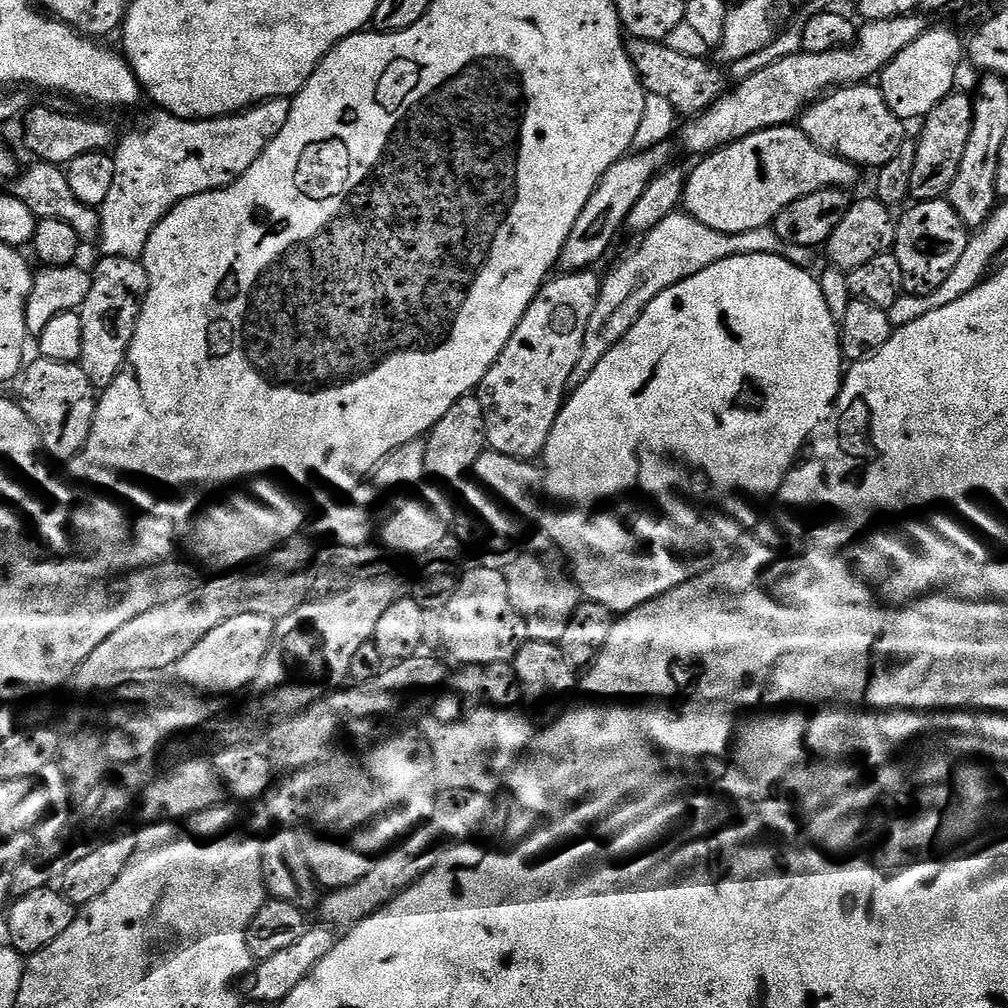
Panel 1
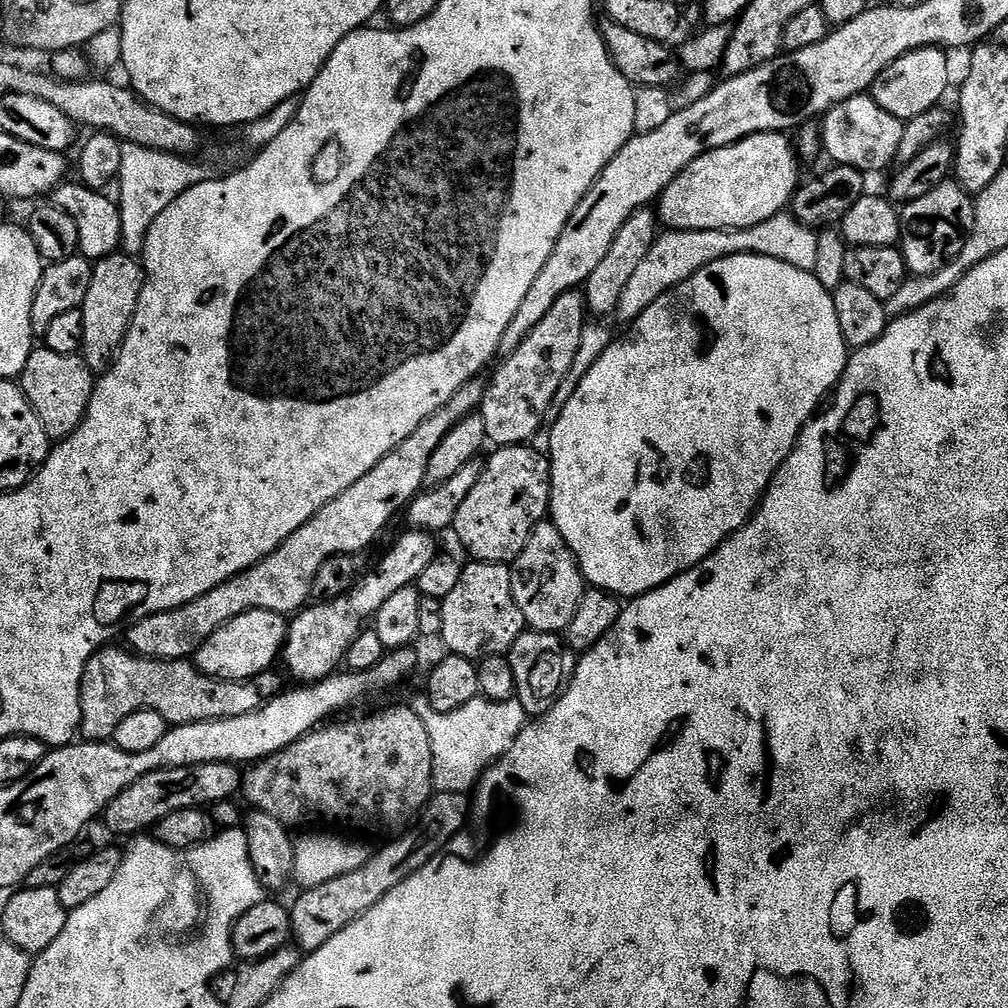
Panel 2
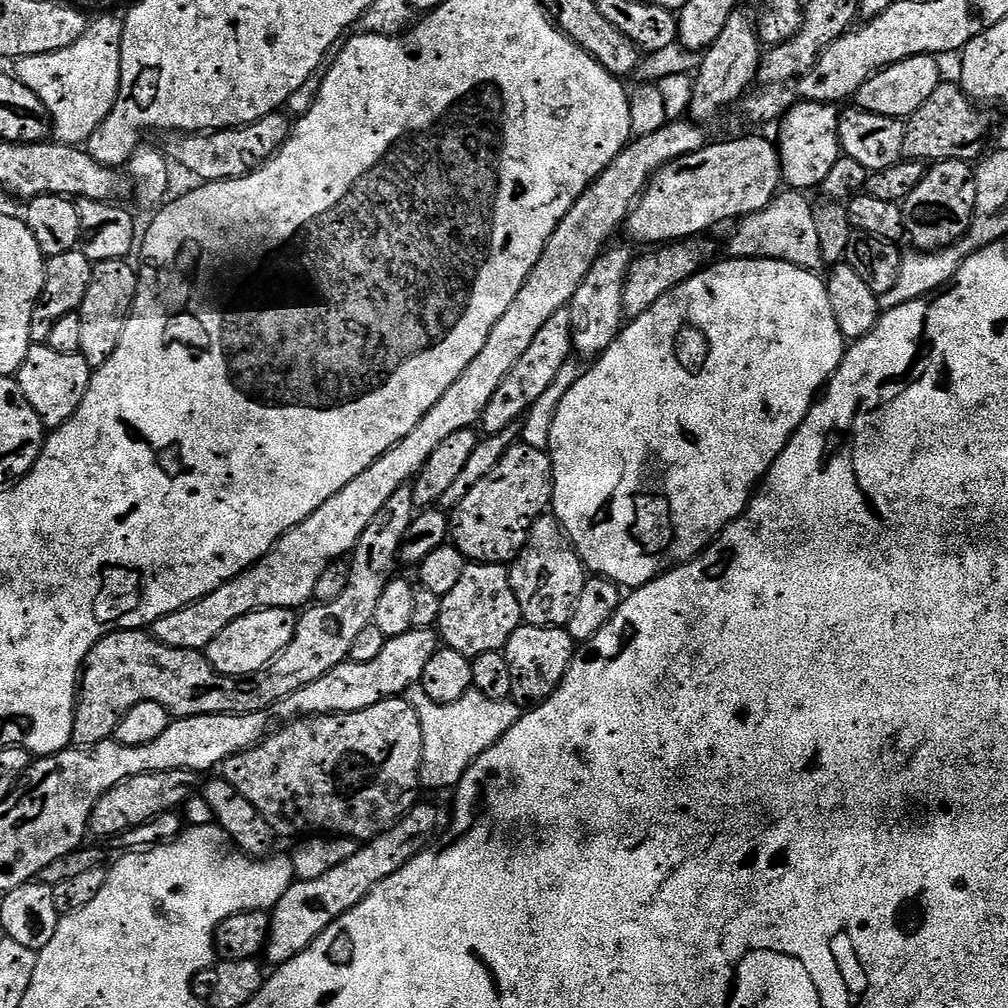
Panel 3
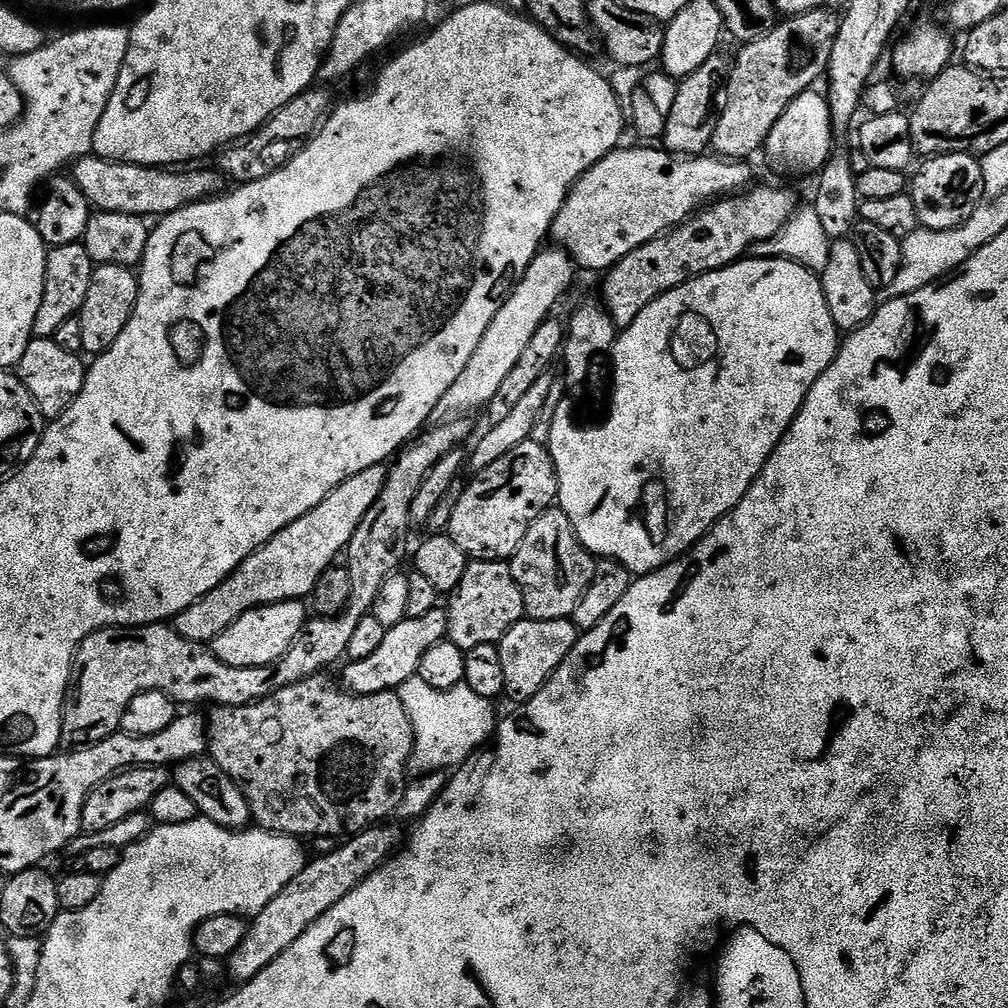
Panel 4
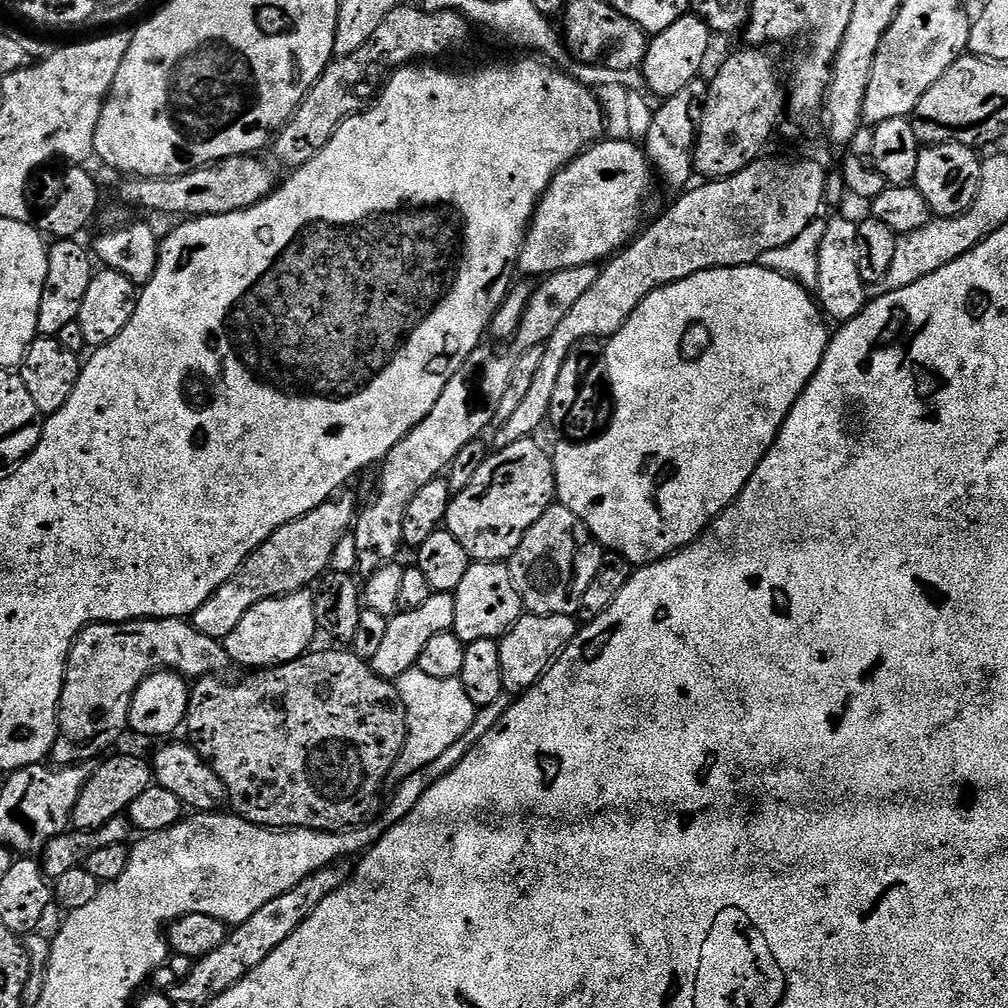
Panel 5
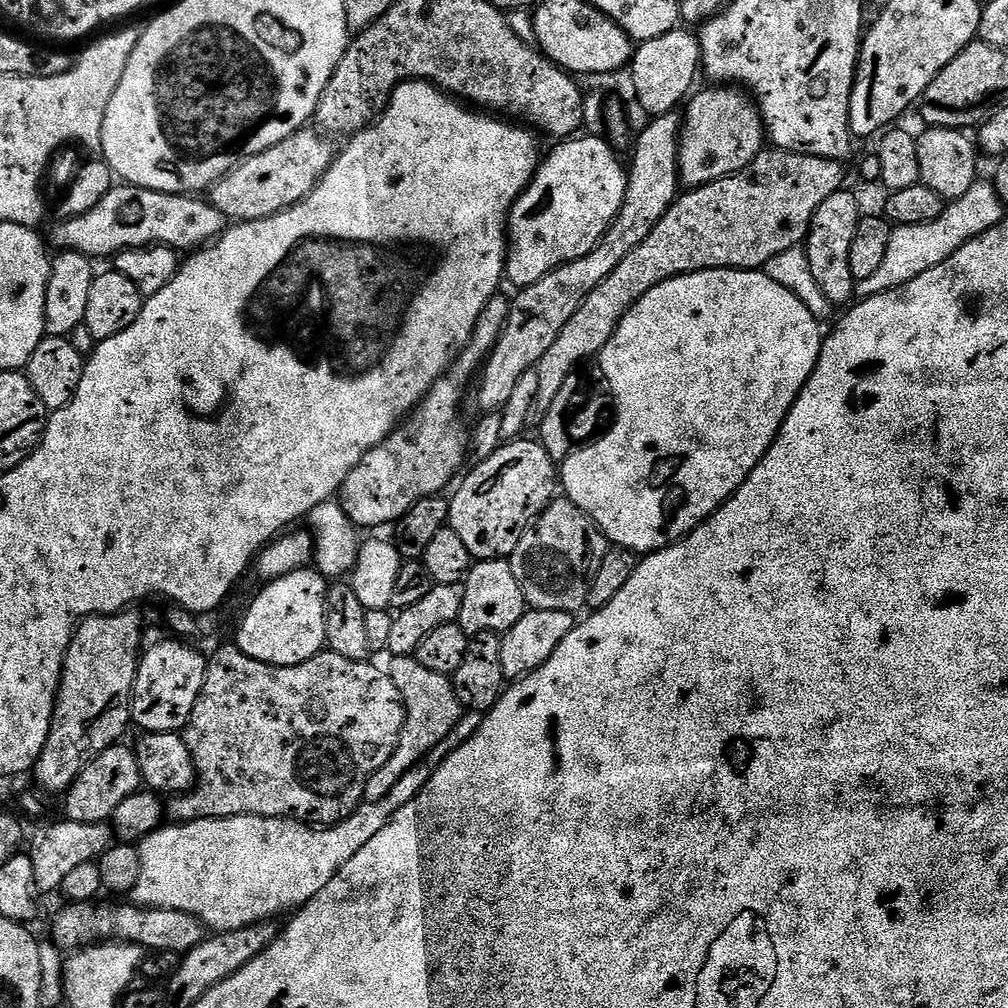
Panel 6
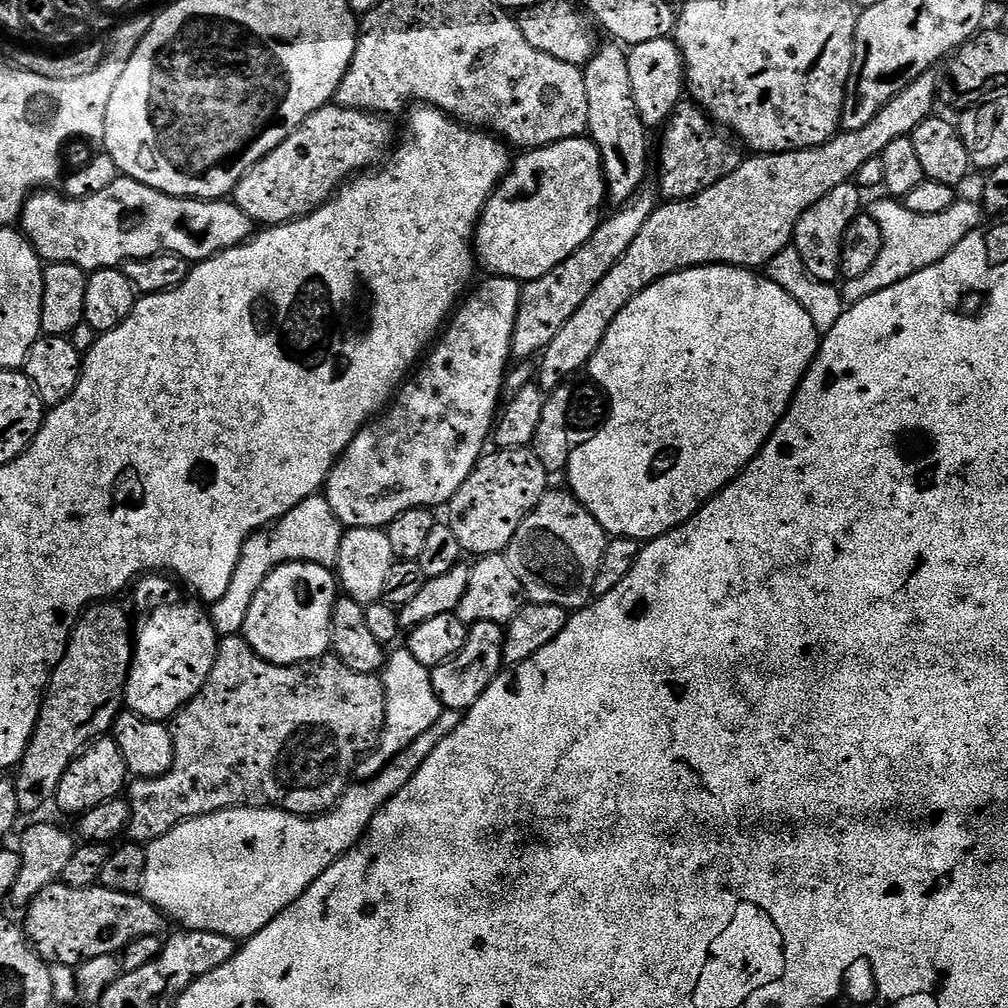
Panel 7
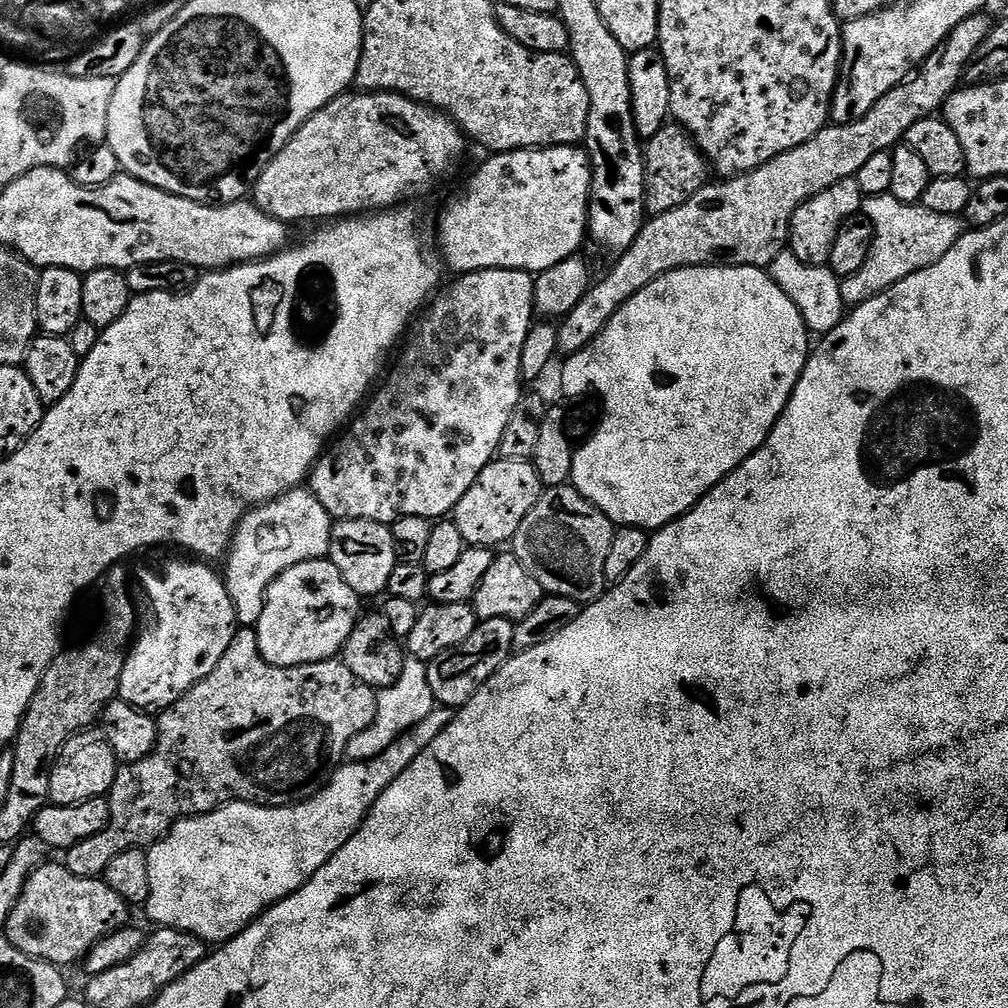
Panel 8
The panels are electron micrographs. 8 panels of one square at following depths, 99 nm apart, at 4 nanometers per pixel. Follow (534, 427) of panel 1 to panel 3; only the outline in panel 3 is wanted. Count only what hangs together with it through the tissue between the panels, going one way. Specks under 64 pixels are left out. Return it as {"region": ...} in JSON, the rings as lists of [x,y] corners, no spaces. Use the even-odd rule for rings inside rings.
{"region":[[[563,308],[558,310],[558,314],[550,314],[546,326],[542,326],[542,330],[538,330],[538,335],[534,337],[534,343],[526,349],[526,354],[522,354],[522,359],[514,365],[514,370],[506,374],[502,386],[498,386],[498,391],[491,396],[486,410],[480,416],[479,427],[483,435],[502,434],[502,430],[523,421],[530,406],[534,406],[534,402],[538,402],[538,398],[542,398],[542,394],[550,390],[550,382],[554,382],[558,370],[566,366],[573,352],[570,314],[568,308]]]}

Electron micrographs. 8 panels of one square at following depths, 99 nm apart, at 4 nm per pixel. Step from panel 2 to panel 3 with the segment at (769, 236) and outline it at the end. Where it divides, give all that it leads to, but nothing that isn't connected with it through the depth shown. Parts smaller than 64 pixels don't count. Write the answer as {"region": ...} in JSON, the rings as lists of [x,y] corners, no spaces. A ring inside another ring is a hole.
{"region":[[[781,190],[761,212],[743,217],[728,240],[727,255],[733,260],[781,260],[808,271],[823,267],[821,242],[814,204],[803,191]]]}

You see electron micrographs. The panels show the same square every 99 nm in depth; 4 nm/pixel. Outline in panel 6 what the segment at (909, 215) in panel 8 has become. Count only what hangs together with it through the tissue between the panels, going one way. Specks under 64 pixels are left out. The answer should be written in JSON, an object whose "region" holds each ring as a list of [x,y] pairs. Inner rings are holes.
{"region":[[[977,179],[976,184],[970,186],[970,190],[966,190],[966,194],[962,194],[960,200],[951,201],[945,207],[944,212],[938,214],[938,218],[934,218],[934,222],[918,222],[918,226],[895,225],[890,234],[890,247],[886,249],[885,258],[878,265],[878,270],[874,270],[874,274],[870,278],[856,281],[855,299],[862,301],[882,294],[886,290],[894,290],[898,286],[906,286],[910,282],[914,282],[914,278],[918,278],[918,274],[926,274],[926,270],[934,270],[934,266],[942,266],[942,262],[946,262],[955,252],[962,250],[962,246],[966,246],[966,242],[986,234],[992,227],[1005,219],[1005,216],[1006,206],[998,198],[996,187],[987,179]]]}

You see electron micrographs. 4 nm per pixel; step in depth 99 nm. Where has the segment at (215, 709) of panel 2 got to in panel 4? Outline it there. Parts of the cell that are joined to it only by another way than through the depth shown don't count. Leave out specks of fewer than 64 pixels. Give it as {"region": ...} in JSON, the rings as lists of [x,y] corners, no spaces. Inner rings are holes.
{"region":[[[453,418],[432,426],[436,428],[429,427],[421,431],[411,443],[401,448],[395,459],[391,461],[386,486],[382,486],[382,494],[378,494],[378,502],[374,502],[374,506],[366,510],[366,518],[362,518],[358,530],[354,530],[354,538],[350,538],[346,549],[346,560],[348,556],[346,567],[350,574],[350,598],[345,611],[339,612],[337,616],[316,616],[309,619],[299,638],[290,646],[290,650],[286,650],[282,658],[266,666],[226,666],[226,662],[218,659],[209,645],[182,638],[182,634],[178,634],[175,627],[167,623],[140,624],[137,628],[98,630],[87,636],[76,652],[76,662],[72,665],[72,682],[64,698],[61,745],[68,750],[85,748],[88,744],[97,744],[110,738],[115,732],[121,731],[120,723],[130,702],[143,692],[165,692],[180,706],[208,704],[207,706],[237,708],[258,702],[286,686],[294,686],[294,682],[302,682],[311,676],[327,673],[331,664],[338,663],[340,659],[343,661],[348,655],[350,637],[358,627],[358,622],[362,622],[362,618],[366,618],[371,613],[374,598],[378,598],[378,590],[382,590],[382,582],[386,582],[386,578],[401,571],[400,563],[403,562],[407,552],[409,555],[408,532],[410,533],[412,528],[410,502],[414,502],[414,497],[422,487],[422,482],[426,482],[426,474],[434,470],[438,458],[446,458],[450,450],[461,447],[465,443],[463,440],[472,432],[470,421],[471,419],[468,418]]]}

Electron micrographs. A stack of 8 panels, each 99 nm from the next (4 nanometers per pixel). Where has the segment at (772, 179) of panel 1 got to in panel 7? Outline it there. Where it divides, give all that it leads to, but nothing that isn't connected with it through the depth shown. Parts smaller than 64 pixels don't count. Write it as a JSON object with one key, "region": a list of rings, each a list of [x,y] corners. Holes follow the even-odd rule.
{"region":[[[591,139],[563,140],[517,156],[520,157],[511,161],[508,172],[492,192],[480,215],[476,224],[474,251],[479,267],[485,268],[485,273],[527,282],[542,278],[542,274],[550,274],[558,262],[566,262],[566,258],[570,258],[570,254],[574,254],[574,250],[578,250],[578,246],[594,234],[602,219],[600,207],[606,204],[606,189],[600,155]]]}

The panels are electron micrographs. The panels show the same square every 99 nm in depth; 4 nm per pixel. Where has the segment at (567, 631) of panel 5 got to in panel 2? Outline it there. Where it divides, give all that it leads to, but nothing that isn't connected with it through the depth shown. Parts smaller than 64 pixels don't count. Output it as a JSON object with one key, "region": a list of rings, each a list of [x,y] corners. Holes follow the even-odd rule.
{"region":[[[525,630],[506,654],[510,670],[514,670],[515,699],[519,700],[529,717],[545,716],[558,702],[576,673],[577,653],[555,632]]]}

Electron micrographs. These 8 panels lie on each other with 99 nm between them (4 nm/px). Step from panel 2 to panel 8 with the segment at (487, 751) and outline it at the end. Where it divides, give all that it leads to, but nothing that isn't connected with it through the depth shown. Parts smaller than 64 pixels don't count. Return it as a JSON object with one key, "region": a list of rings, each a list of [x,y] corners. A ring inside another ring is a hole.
{"region":[[[405,663],[402,674],[398,674],[398,680],[394,682],[394,686],[377,691],[374,722],[370,726],[366,726],[366,730],[362,730],[362,734],[354,734],[354,738],[350,738],[350,742],[346,746],[347,759],[353,761],[378,758],[378,754],[382,754],[382,750],[386,750],[386,746],[390,746],[390,742],[394,742],[399,736],[406,734],[406,730],[410,730],[410,726],[418,726],[418,722],[422,722],[422,718],[426,718],[426,714],[433,712],[436,707],[437,702],[428,681],[427,663]]]}

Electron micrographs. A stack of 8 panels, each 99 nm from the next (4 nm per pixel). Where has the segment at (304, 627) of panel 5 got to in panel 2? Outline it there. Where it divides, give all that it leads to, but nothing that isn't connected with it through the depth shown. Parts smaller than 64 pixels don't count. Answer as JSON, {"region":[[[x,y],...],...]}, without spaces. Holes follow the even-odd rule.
{"region":[[[252,608],[223,624],[196,651],[194,663],[201,672],[215,680],[255,680],[277,663],[288,638],[289,621],[281,613]]]}

